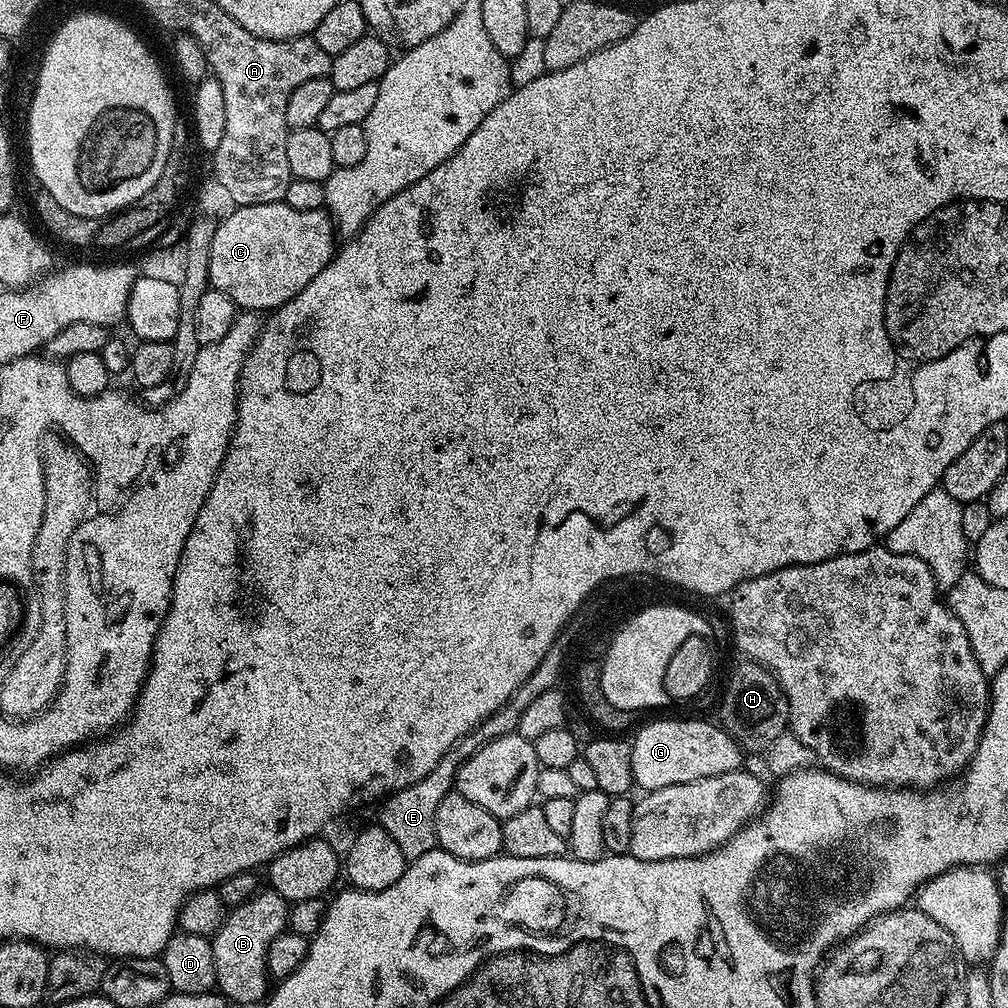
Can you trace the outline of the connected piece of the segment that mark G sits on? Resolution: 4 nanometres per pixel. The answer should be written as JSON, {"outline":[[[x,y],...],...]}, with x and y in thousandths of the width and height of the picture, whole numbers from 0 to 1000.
{"outline":[[[651,714],[641,719],[626,739],[627,776],[639,786],[728,766],[735,761],[734,739],[713,717],[702,714]]]}

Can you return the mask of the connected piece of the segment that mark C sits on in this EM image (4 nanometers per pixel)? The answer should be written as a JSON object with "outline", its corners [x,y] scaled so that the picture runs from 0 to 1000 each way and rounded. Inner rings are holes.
{"outline":[[[284,201],[240,202],[229,207],[231,210],[215,221],[212,240],[208,240],[207,283],[224,292],[234,301],[235,307],[255,312],[266,312],[279,306],[292,296],[319,268],[335,249],[333,223],[321,206],[315,208],[292,208]]]}

